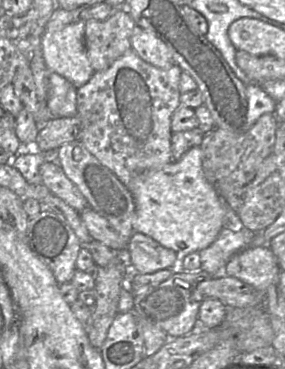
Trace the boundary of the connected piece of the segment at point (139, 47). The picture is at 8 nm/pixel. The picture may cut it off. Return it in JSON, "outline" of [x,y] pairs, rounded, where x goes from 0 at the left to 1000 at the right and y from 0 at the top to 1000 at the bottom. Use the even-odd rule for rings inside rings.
{"outline":[[[481,79],[456,106],[456,133],[495,160],[561,187],[593,187],[614,176],[582,119],[544,95]]]}

